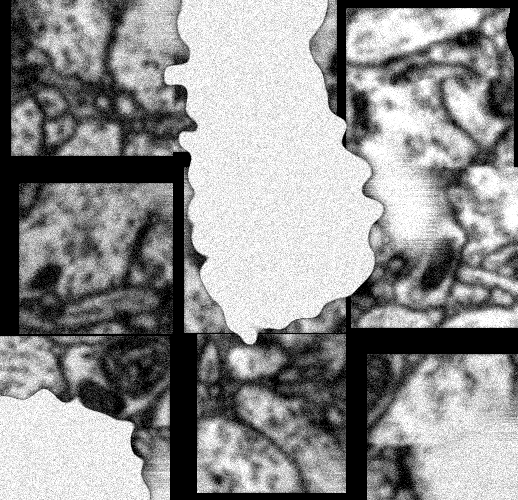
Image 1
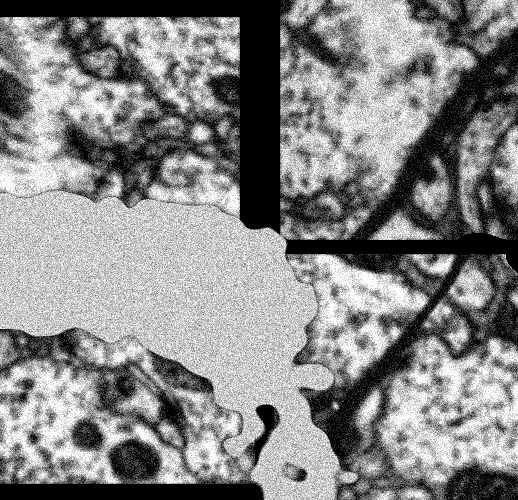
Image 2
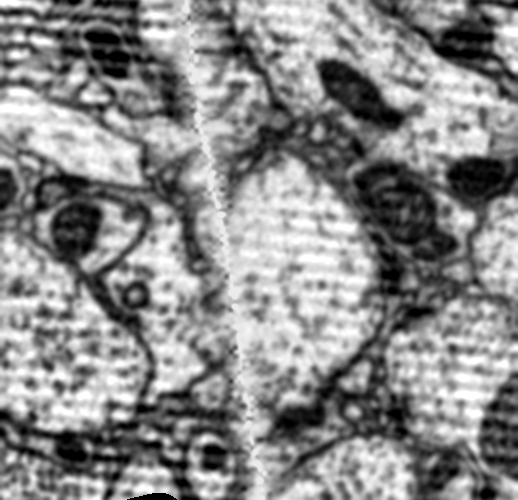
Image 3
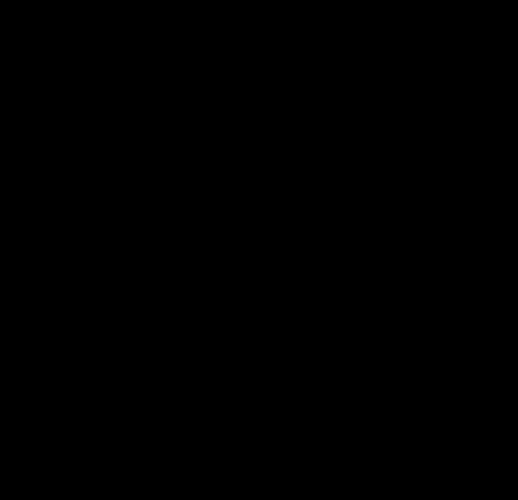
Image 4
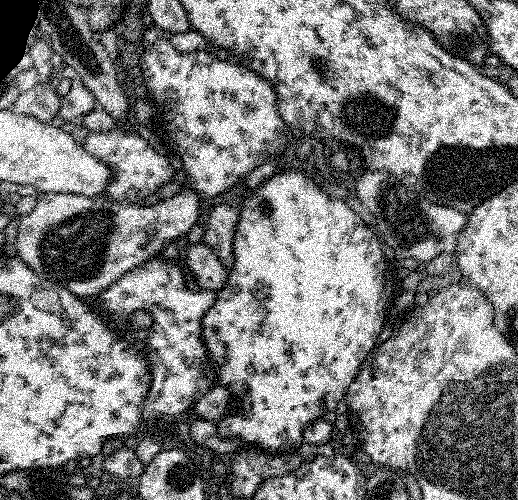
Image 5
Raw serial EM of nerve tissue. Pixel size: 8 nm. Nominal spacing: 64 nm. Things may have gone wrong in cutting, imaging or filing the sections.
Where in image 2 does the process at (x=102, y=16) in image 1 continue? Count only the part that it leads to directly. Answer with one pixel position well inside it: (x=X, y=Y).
(x=421, y=81)

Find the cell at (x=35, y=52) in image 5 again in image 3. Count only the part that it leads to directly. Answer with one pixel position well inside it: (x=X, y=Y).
(x=45, y=46)

